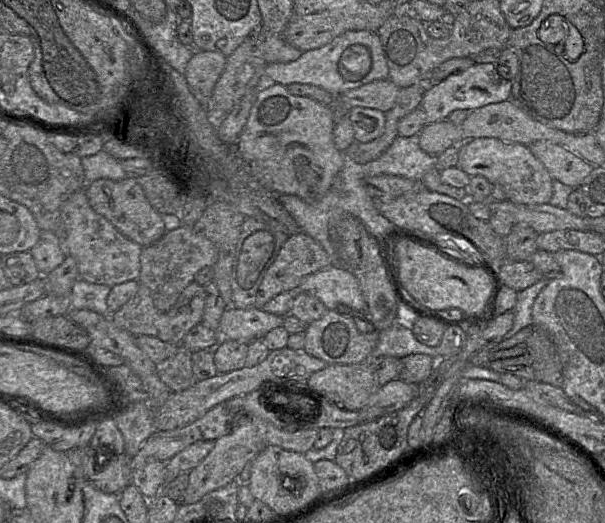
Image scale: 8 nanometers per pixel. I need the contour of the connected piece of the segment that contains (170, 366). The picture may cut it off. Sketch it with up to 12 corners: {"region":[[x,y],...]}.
{"region":[[191,351],[177,352],[156,365],[172,393],[193,386]]}

